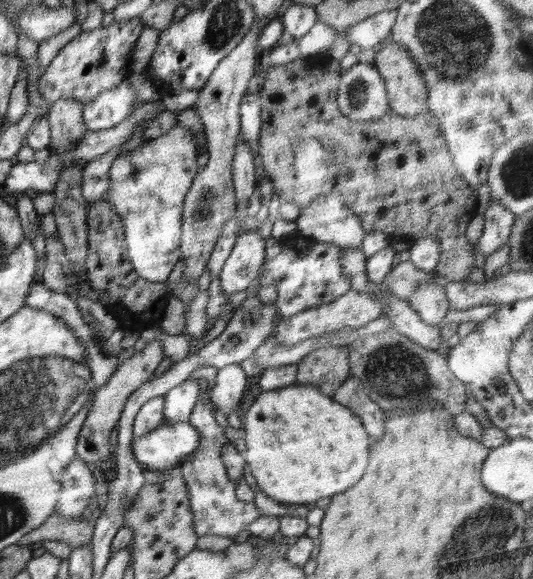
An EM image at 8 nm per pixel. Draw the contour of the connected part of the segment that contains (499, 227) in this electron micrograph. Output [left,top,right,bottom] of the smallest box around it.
[477,199,517,258]

